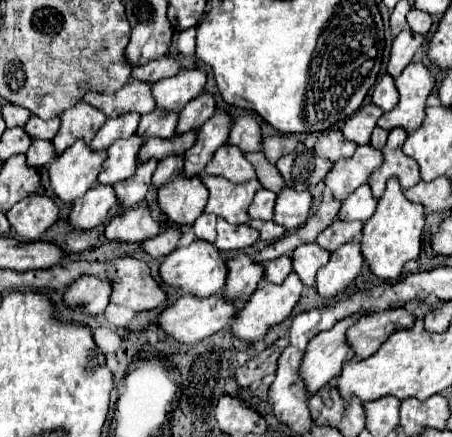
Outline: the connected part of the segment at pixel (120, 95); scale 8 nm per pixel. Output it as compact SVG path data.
M134 80L132 84L126 84L116 94L100 94L100 92L86 92L82 98L86 104L92 104L100 112L106 114L106 118L116 118L128 112L148 114L156 108L154 98L150 94L150 84Z

